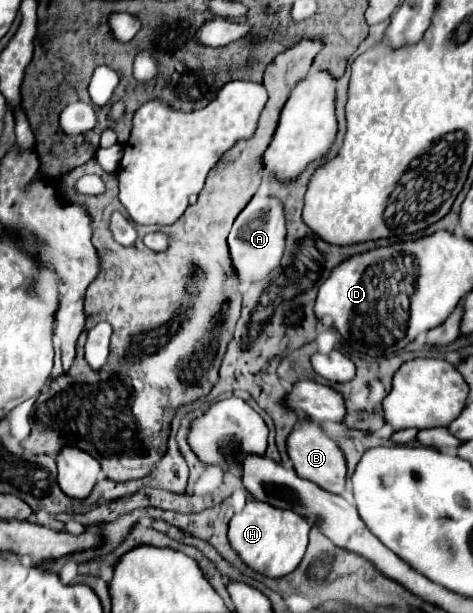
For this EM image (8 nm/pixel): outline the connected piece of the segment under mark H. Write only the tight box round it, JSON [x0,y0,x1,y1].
[228,501,310,577]

